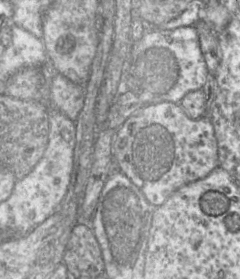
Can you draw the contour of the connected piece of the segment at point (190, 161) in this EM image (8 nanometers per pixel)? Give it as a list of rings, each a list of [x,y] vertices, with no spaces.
[[[168,101],[142,106],[127,118],[114,134],[112,159],[155,207],[182,186],[206,177],[219,166],[217,140],[209,117],[192,119],[179,103]]]

